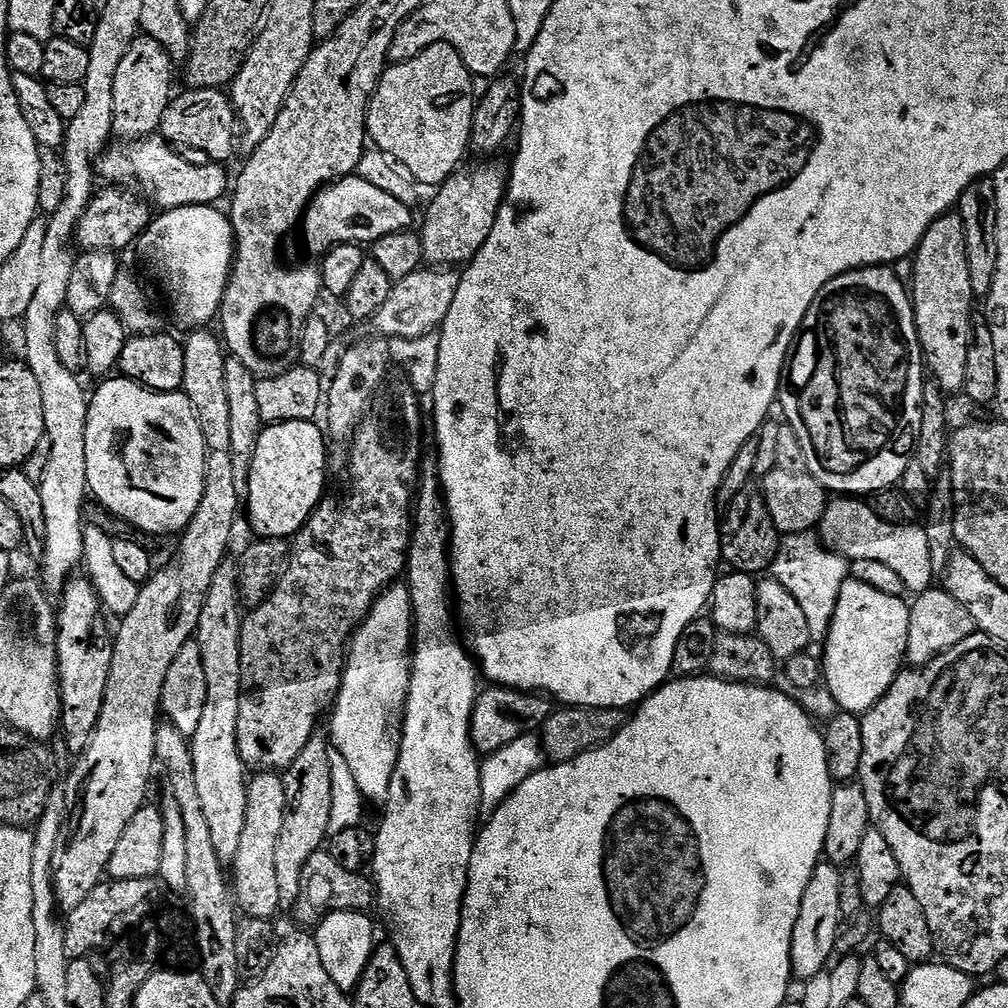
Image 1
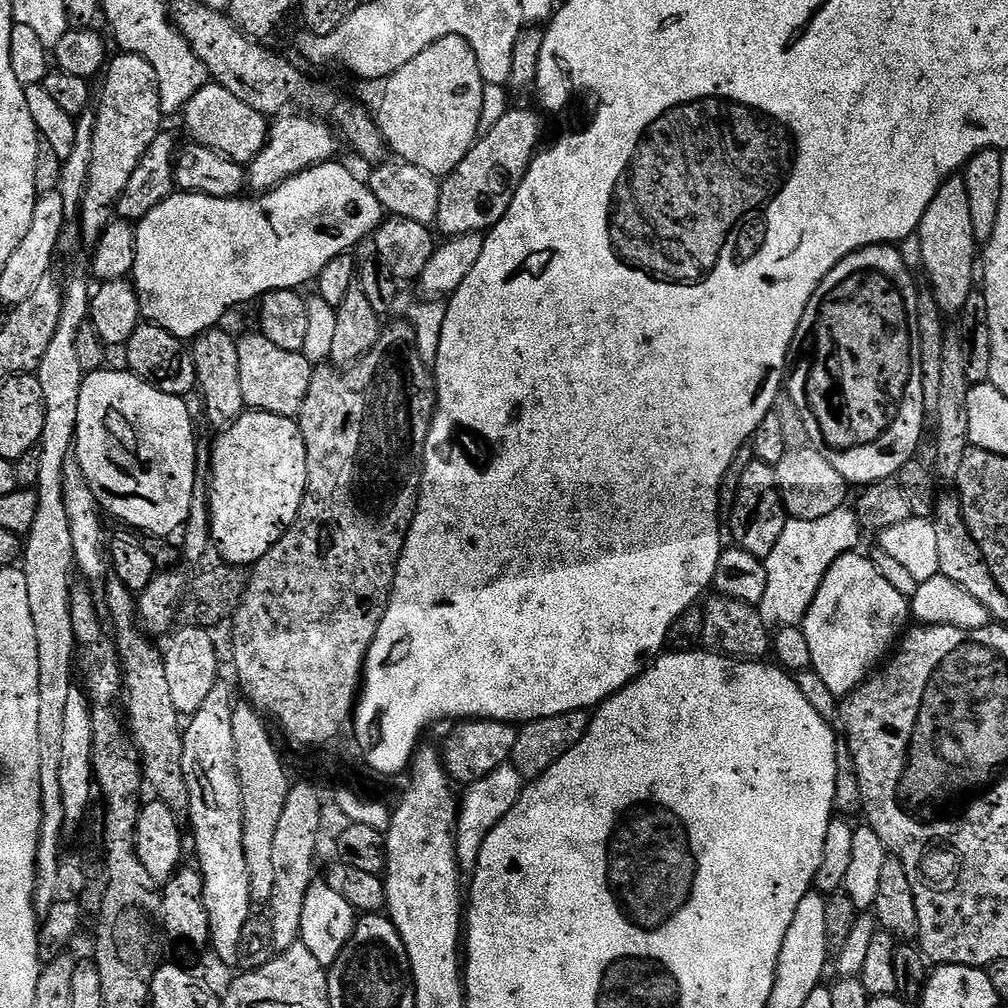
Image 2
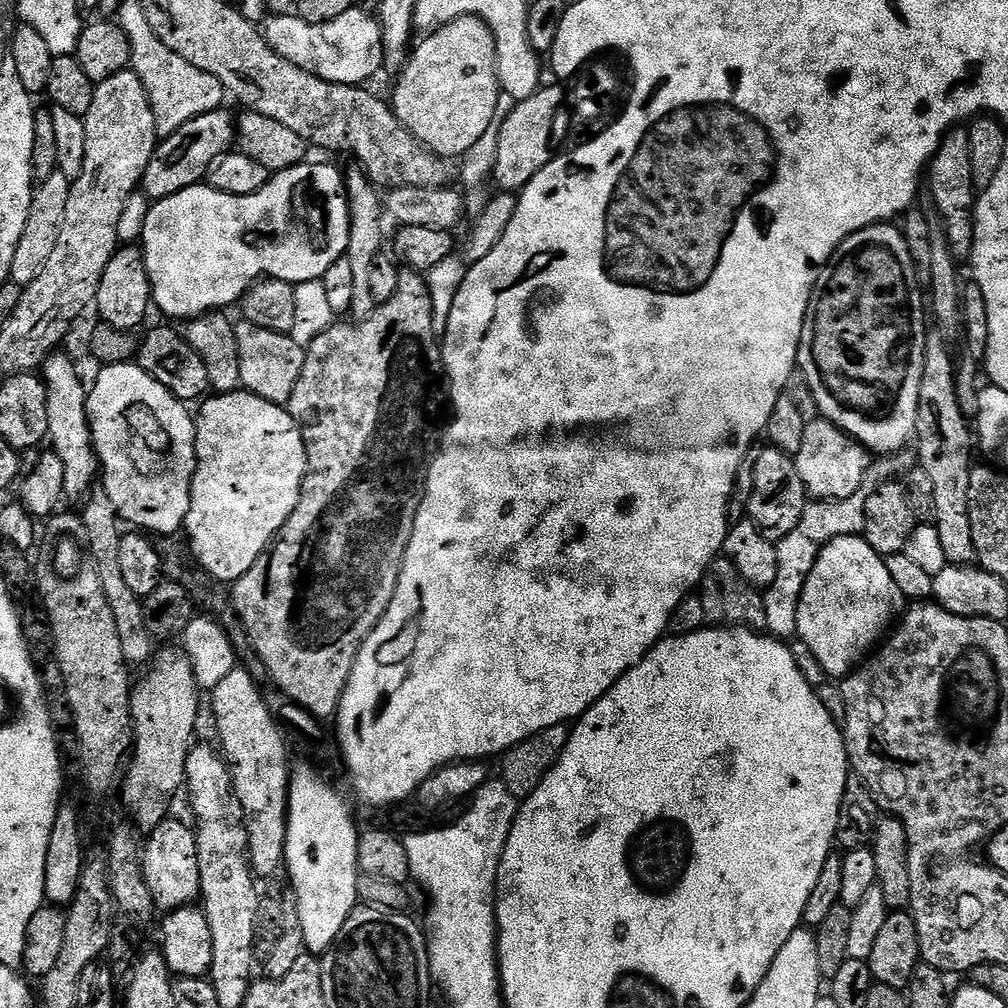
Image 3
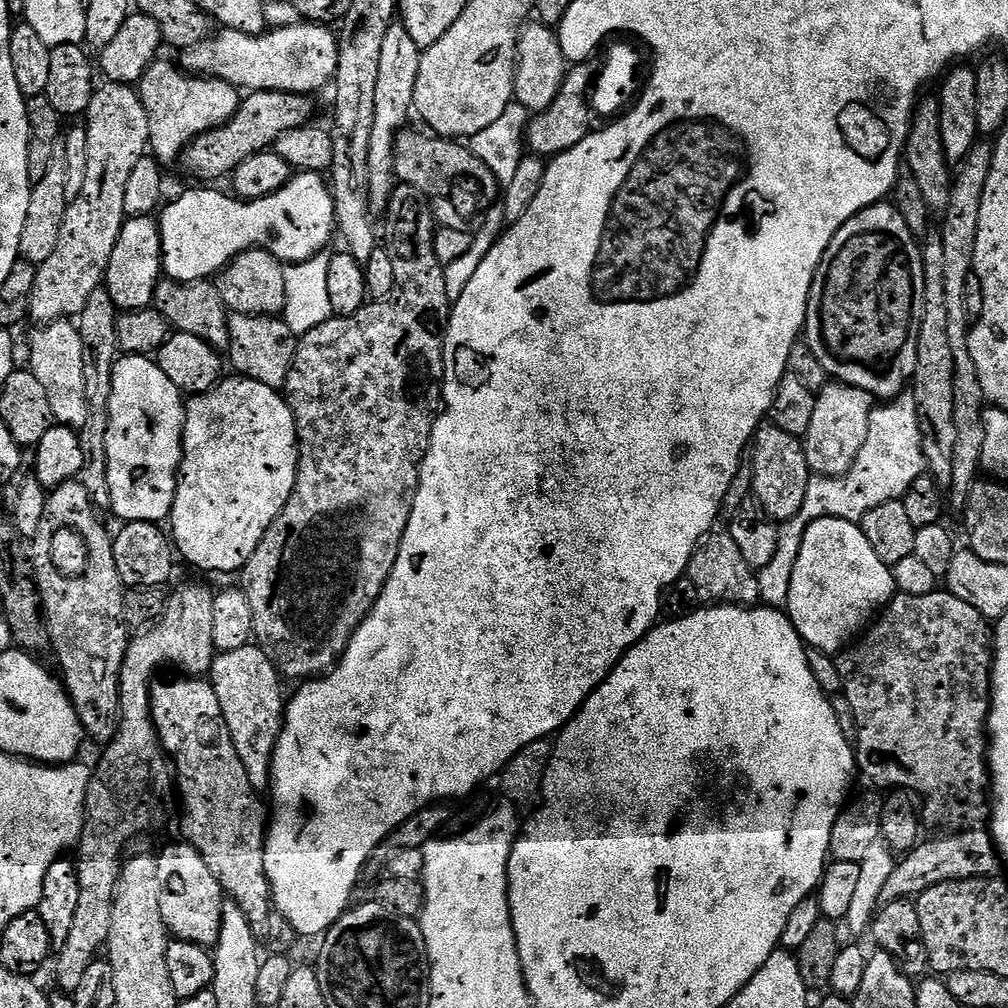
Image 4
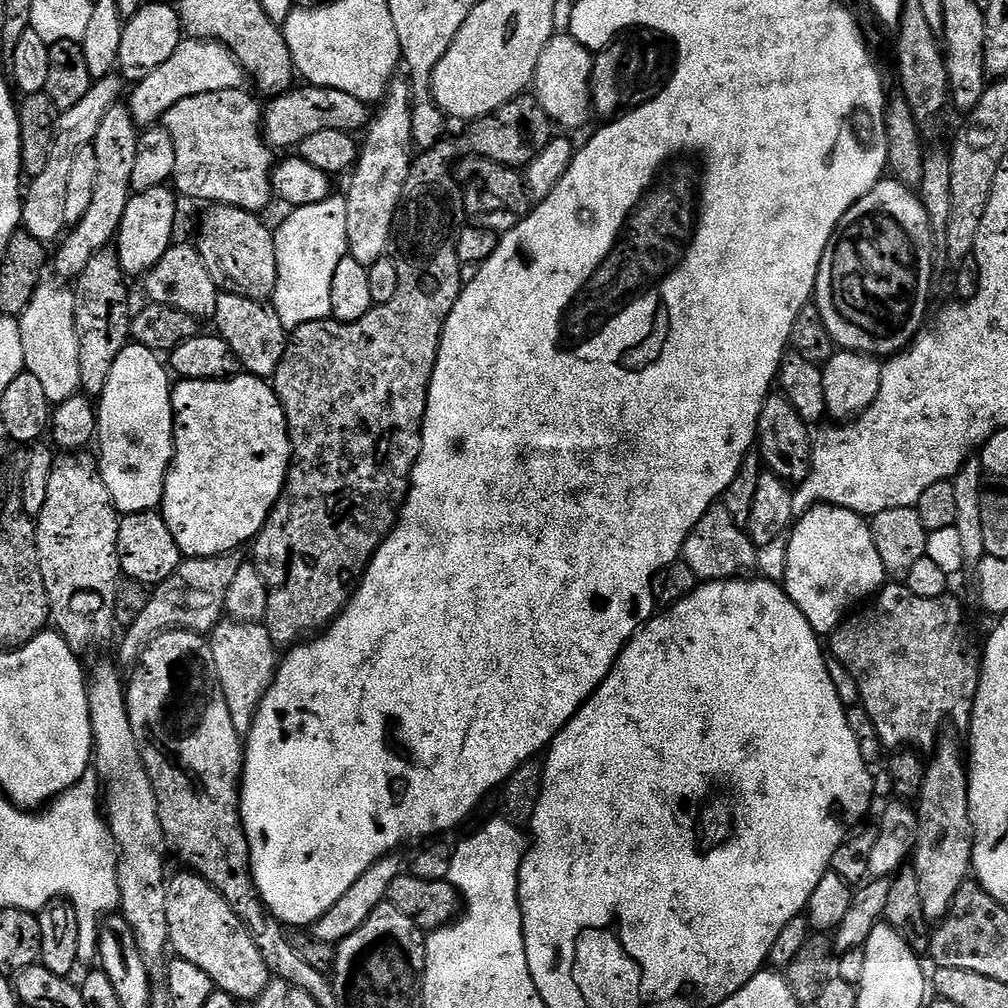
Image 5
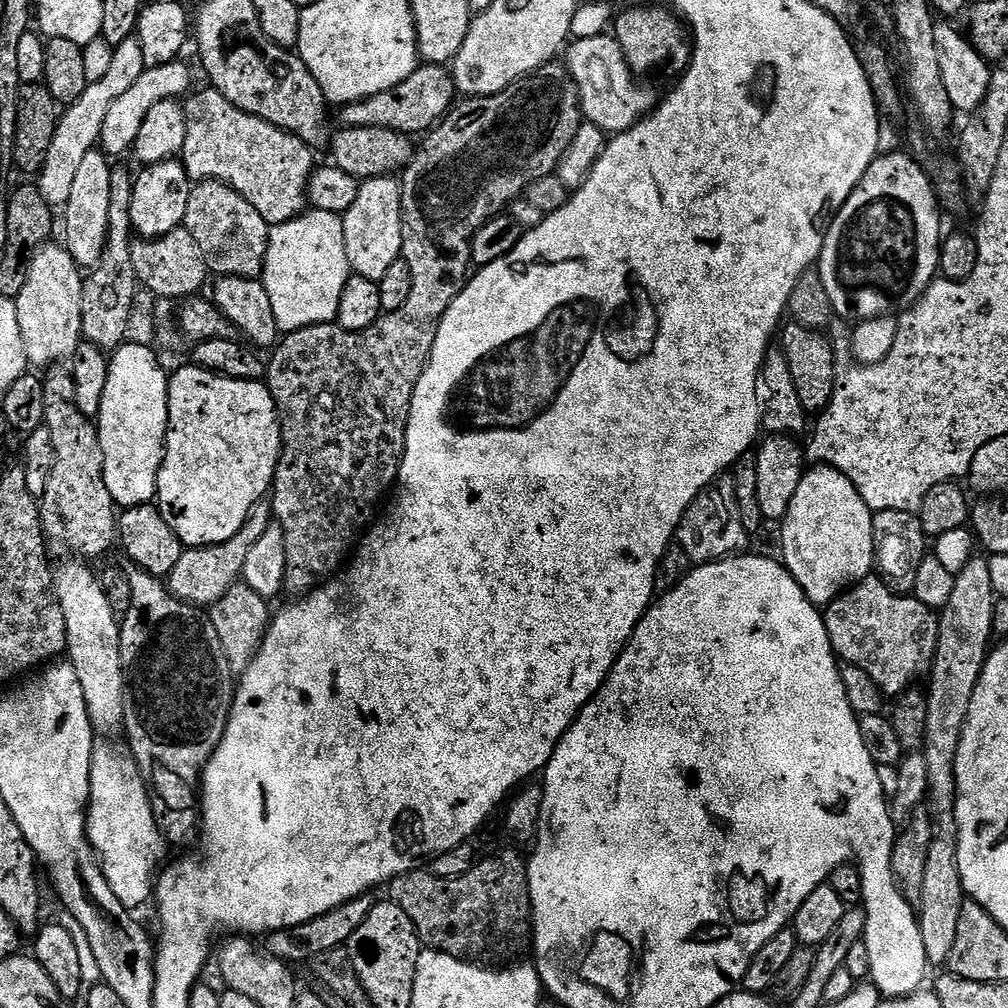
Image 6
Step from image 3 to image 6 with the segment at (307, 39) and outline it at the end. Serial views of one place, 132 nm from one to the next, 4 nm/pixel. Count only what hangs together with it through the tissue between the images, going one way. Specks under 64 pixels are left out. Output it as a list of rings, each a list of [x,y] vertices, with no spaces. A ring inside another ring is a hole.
[[[180,63],[145,68],[142,78],[138,78],[138,82],[134,82],[134,86],[130,86],[130,90],[126,90],[126,94],[122,94],[122,98],[118,98],[118,102],[114,102],[110,110],[106,110],[99,143],[105,156],[115,158],[123,152],[131,153],[138,138],[138,130],[142,130],[142,122],[146,114],[150,114],[150,109],[158,106],[158,102],[179,101],[193,91],[192,72],[186,65]]]

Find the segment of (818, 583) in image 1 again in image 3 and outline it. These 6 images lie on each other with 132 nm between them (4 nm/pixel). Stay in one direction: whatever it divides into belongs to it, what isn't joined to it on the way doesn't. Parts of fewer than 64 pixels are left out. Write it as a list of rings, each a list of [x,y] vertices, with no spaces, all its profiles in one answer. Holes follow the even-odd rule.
[[[855,492],[845,500],[826,500],[809,503],[804,509],[802,518],[786,538],[776,544],[778,554],[778,575],[774,582],[763,593],[764,609],[766,610],[766,629],[777,638],[796,636],[798,626],[798,606],[802,598],[802,590],[806,586],[806,578],[810,570],[814,570],[814,562],[818,554],[829,542],[839,536],[855,536],[864,530],[864,507],[868,492]]]

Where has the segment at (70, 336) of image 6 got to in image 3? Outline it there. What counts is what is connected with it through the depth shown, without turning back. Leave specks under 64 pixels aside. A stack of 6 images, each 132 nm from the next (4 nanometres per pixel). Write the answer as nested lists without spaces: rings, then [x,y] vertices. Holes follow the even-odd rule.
[[[53,354],[42,365],[42,379],[48,391],[48,440],[51,451],[58,454],[60,459],[60,481],[64,487],[63,495],[79,501],[87,497],[94,481],[98,476],[98,461],[92,447],[92,432],[88,429],[88,408],[86,405],[86,388],[80,385],[80,376],[76,373],[76,364],[68,356]]]

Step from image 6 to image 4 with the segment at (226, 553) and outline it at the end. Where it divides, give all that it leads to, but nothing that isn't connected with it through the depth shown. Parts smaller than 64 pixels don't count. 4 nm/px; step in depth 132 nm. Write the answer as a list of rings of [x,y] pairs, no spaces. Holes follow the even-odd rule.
[[[184,584],[176,593],[167,597],[164,612],[160,619],[151,626],[131,637],[128,641],[126,658],[122,662],[120,671],[120,729],[114,738],[103,749],[100,761],[92,768],[90,786],[86,790],[84,803],[84,829],[80,835],[78,853],[80,860],[75,861],[78,874],[78,911],[74,914],[74,926],[70,928],[70,938],[66,946],[59,949],[56,960],[56,980],[63,991],[74,994],[82,983],[87,968],[105,951],[110,938],[110,922],[114,922],[114,900],[116,887],[120,881],[120,872],[123,871],[126,853],[129,851],[128,843],[135,836],[140,836],[156,820],[156,815],[164,808],[168,795],[174,792],[174,769],[170,757],[160,744],[156,727],[152,721],[152,685],[155,674],[159,668],[173,664],[180,668],[181,673],[203,677],[211,673],[212,662],[218,655],[214,642],[214,602],[216,597],[213,589],[204,584]]]

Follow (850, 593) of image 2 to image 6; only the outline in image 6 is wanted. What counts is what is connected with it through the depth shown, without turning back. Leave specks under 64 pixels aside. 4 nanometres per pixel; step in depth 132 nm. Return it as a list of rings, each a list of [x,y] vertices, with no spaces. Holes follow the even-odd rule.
[[[812,466],[805,471],[802,482],[798,482],[798,491],[790,501],[790,510],[784,515],[780,532],[780,544],[784,547],[782,563],[788,572],[802,586],[806,598],[817,606],[826,606],[847,592],[853,584],[873,575],[876,563],[876,539],[872,533],[871,508],[866,506],[862,494],[854,490],[854,482],[838,470],[827,466]]]

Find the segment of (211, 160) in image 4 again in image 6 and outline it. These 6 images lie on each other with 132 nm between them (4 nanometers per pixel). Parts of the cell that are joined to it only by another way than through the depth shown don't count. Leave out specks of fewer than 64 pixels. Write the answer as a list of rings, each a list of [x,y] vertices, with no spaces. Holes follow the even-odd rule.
[[[424,62],[414,70],[414,74],[410,74],[410,78],[398,82],[398,86],[390,86],[390,90],[382,90],[382,94],[343,105],[339,109],[339,123],[346,128],[385,128],[416,138],[431,132],[434,125],[452,111],[457,96],[451,71],[443,64]]]

